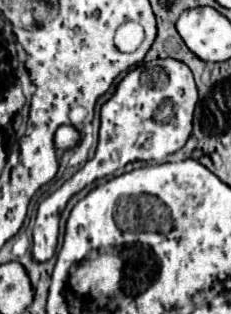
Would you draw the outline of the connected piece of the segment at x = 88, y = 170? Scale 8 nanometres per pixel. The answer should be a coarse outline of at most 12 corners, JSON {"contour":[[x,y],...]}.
{"contour":[[177,59],[131,69],[101,107],[95,157],[37,209],[33,257],[85,185],[161,163],[189,135],[197,87]]}

